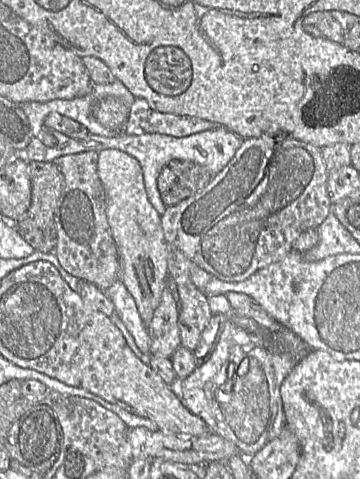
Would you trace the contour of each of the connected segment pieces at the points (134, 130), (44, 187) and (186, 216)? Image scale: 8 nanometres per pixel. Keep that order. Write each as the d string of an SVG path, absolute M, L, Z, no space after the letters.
M136 98L130 107L123 130L126 135L160 133L186 137L217 127L223 126L198 117L154 111L144 98Z
M30 161L28 167L32 184L31 203L15 225L24 240L36 251L52 253L57 244L55 212L65 185L64 176L54 162Z
M286 132L243 139L230 162L202 190L168 206L161 215L168 249L168 279L174 281L178 293L178 327L182 346L193 352L213 316L208 296L192 282L192 266L197 265L225 282L244 281L258 270L285 258L302 232L319 227L332 212L327 189L329 170L321 149Z

